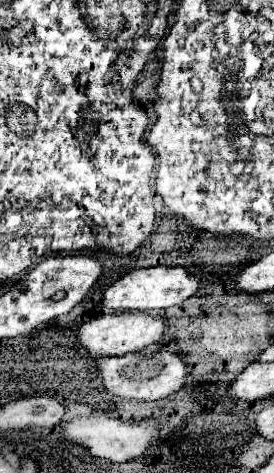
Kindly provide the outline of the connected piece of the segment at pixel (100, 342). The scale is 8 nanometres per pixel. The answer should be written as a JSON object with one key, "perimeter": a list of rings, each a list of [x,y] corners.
{"perimeter":[[[122,311],[116,315],[100,315],[88,323],[82,323],[78,329],[78,339],[84,345],[84,349],[88,349],[94,355],[120,357],[120,355],[136,353],[150,345],[156,345],[164,337],[166,327],[168,327],[168,323],[162,317],[152,317],[152,315],[140,313],[140,311]]]}

